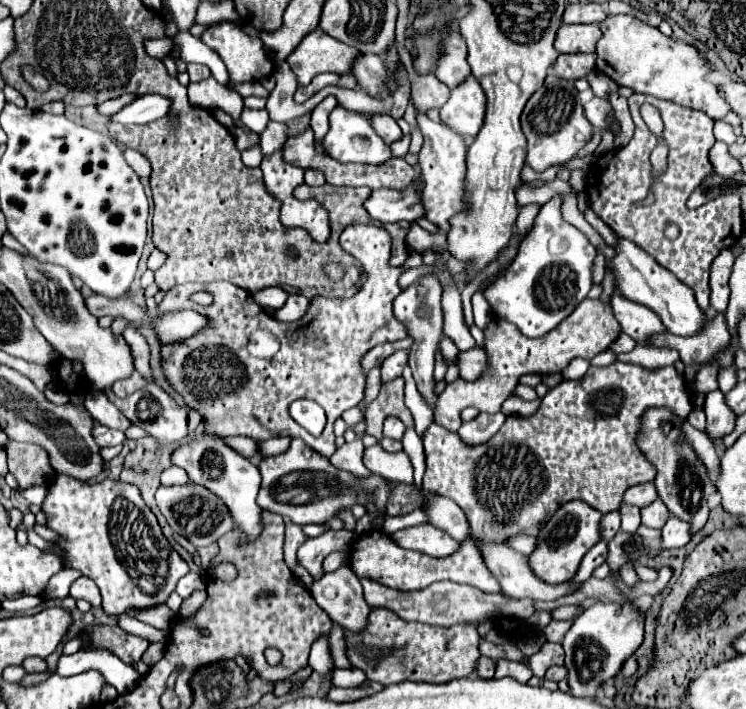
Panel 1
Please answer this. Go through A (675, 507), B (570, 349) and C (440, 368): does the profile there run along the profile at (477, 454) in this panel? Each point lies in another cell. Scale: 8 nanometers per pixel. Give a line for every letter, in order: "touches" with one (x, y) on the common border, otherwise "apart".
A: touches (638, 430)
B: touches (442, 426)
C: apart

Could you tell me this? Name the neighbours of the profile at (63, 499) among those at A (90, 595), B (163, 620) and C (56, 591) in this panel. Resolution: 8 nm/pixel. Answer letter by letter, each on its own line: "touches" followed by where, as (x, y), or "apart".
A: touches (97, 588)
B: touches (151, 609)
C: touches (74, 568)

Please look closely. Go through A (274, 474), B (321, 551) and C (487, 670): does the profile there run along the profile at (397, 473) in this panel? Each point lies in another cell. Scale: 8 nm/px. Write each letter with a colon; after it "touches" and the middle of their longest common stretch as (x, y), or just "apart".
A: touches (385, 477)
B: apart
C: apart

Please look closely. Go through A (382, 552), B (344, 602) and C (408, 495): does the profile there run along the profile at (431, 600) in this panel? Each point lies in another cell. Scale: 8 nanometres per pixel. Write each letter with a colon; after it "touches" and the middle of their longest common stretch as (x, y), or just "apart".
A: touches (430, 584)
B: touches (363, 595)
C: apart

